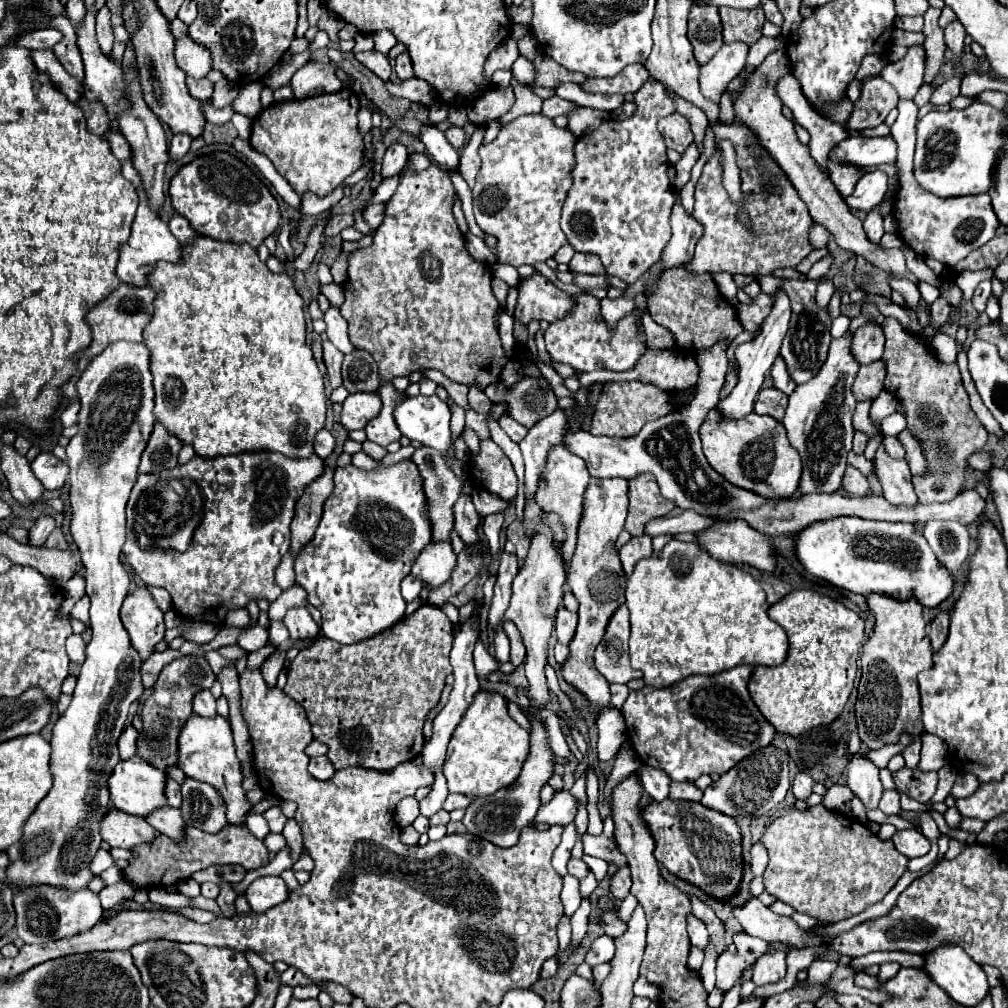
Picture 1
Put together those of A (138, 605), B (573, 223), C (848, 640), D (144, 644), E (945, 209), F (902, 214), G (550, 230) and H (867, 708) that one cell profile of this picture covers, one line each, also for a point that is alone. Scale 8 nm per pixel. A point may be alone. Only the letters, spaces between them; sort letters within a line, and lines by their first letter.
A D
B
C
E F
G
H

